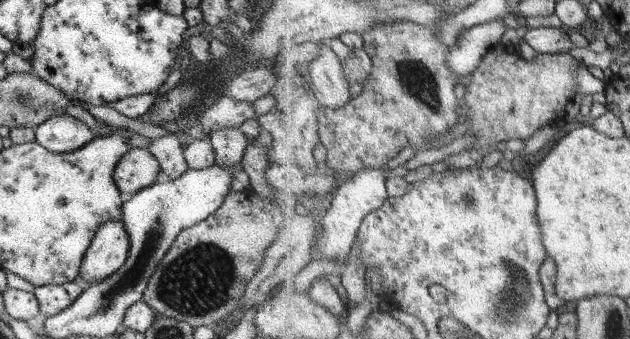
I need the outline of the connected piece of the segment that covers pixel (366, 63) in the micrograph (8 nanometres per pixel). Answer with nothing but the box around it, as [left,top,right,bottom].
[330,38,373,84]

